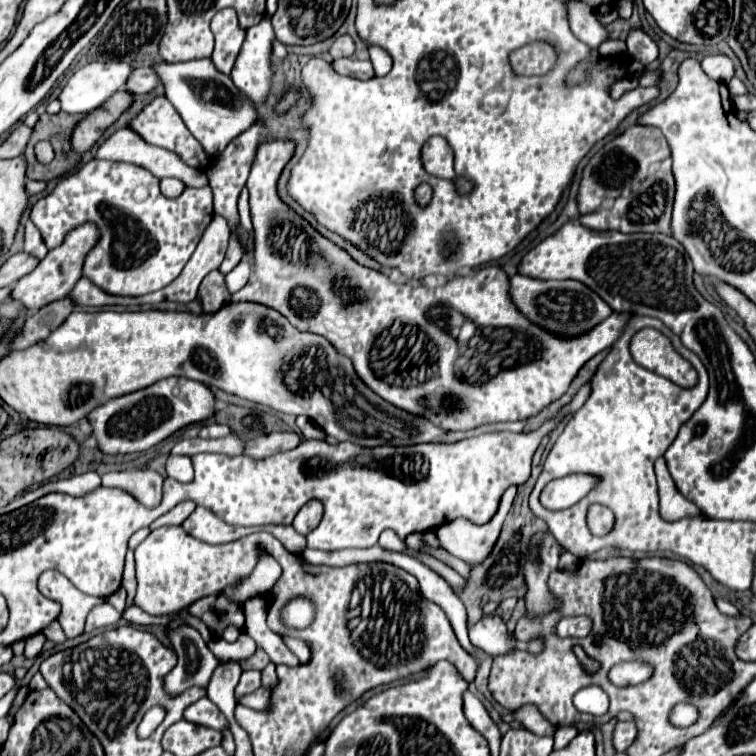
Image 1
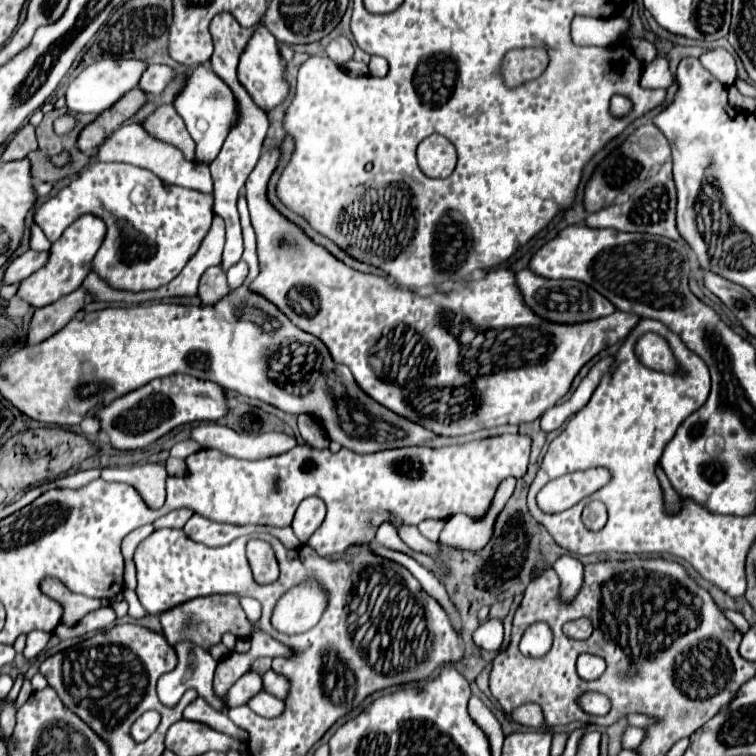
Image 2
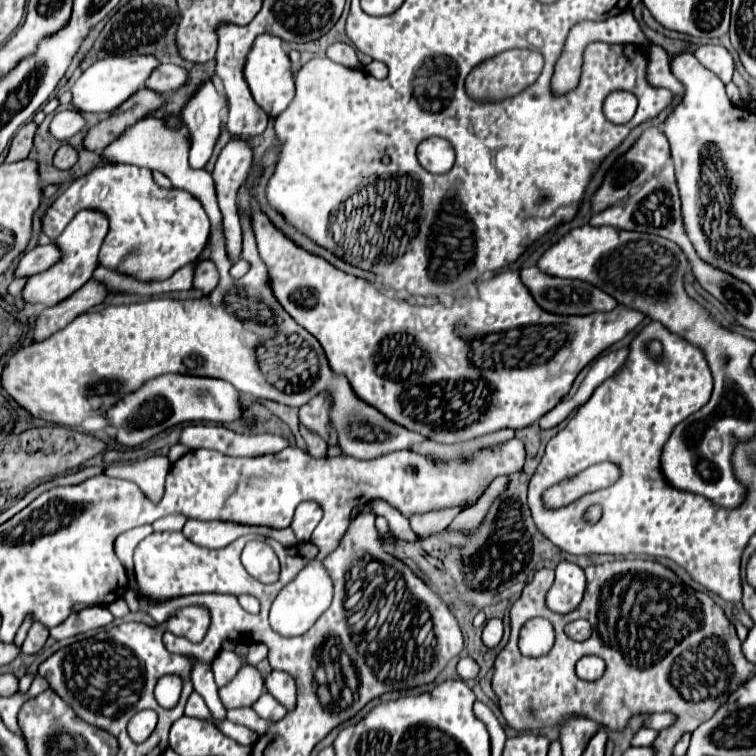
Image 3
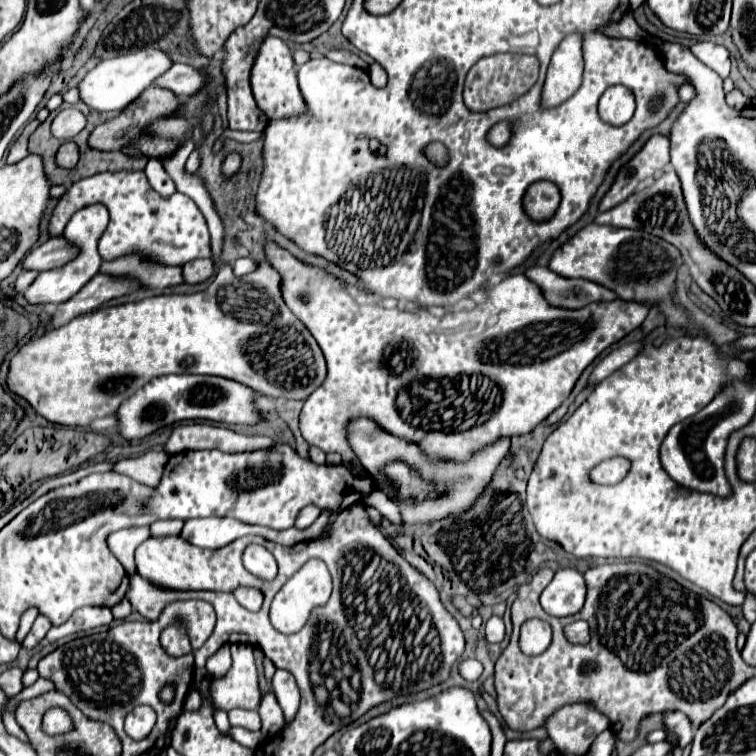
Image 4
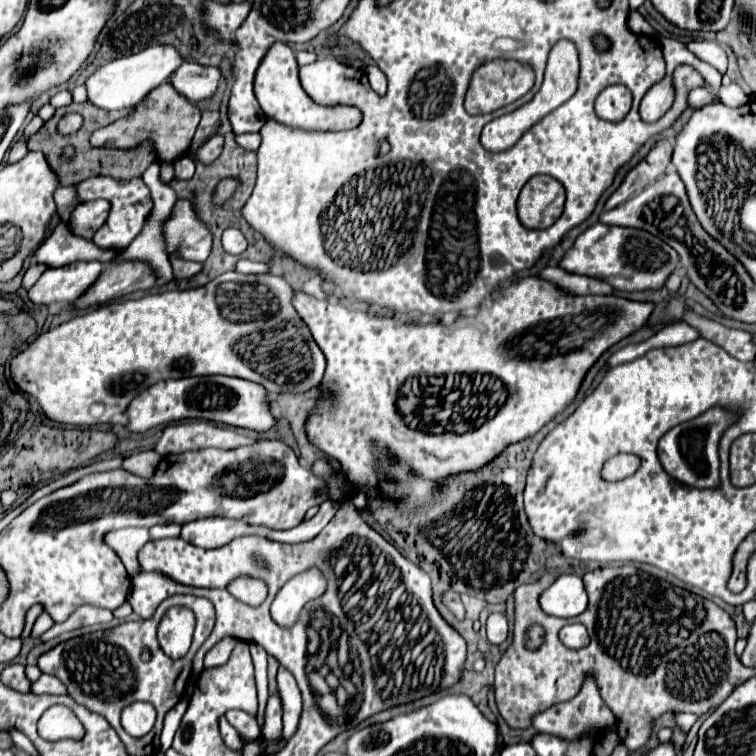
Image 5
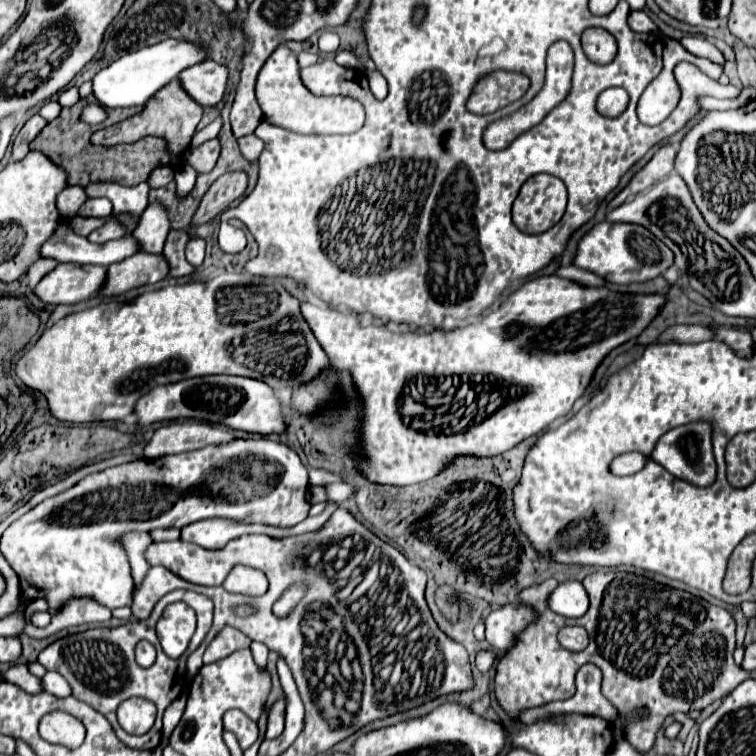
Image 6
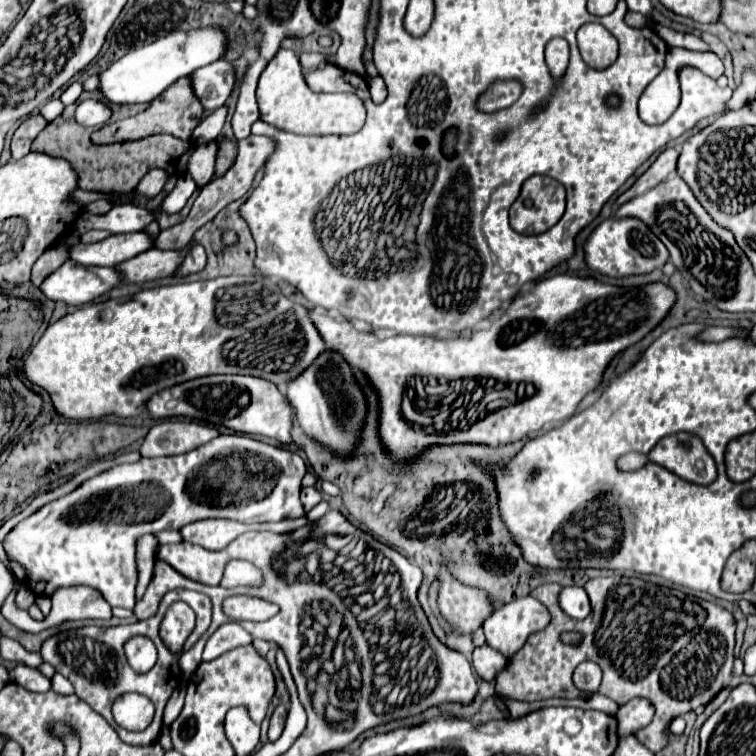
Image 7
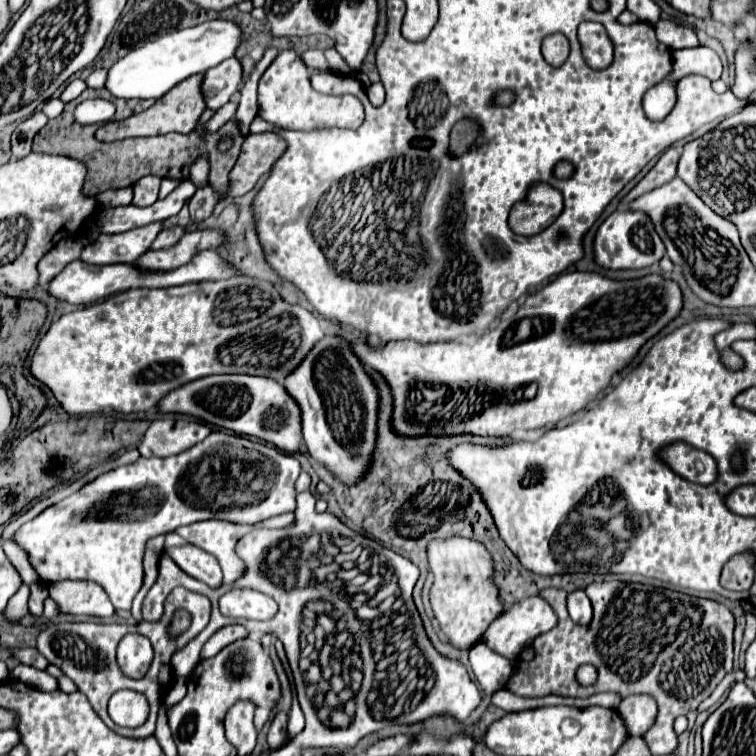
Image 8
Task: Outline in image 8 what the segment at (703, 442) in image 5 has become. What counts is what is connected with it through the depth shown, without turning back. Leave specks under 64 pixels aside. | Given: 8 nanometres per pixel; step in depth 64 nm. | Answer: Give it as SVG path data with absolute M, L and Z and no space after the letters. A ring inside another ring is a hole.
M686 442L668 444L660 450L662 462L666 462L678 476L696 482L696 484L712 484L718 476L716 460L704 450L696 450Z

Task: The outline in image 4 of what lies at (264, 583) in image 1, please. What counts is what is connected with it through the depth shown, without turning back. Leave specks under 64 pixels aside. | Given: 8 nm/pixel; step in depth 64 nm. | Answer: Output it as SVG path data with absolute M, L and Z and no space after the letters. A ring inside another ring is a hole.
M250 544L244 550L242 562L244 562L244 568L248 568L248 572L252 572L254 576L258 576L262 580L274 580L278 574L274 556L260 544Z

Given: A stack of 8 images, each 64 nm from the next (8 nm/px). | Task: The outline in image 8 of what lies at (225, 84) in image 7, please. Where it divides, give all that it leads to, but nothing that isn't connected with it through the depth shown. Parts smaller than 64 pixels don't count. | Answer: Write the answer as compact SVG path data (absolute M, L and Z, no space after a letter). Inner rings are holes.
M228 58L218 66L208 68L200 84L206 106L212 110L222 108L236 92L240 80L242 80L242 66L236 58Z

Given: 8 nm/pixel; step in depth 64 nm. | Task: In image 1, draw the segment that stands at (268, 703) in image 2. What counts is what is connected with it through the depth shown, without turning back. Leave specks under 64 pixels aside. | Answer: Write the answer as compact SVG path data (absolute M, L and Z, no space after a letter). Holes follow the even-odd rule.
M258 688L256 692L242 696L242 698L238 700L238 704L250 706L250 708L266 708L268 696L270 696L270 690L268 690L268 688Z

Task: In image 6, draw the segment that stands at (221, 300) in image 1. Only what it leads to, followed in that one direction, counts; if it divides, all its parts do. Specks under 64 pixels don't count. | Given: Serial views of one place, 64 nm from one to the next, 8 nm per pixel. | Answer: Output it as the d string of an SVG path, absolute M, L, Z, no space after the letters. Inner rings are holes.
M170 230L168 240L166 240L166 246L164 246L164 256L166 256L168 264L170 264L170 270L176 272L176 278L188 276L188 274L192 274L196 270L184 258L184 246L186 246L188 238L190 236L184 230Z

